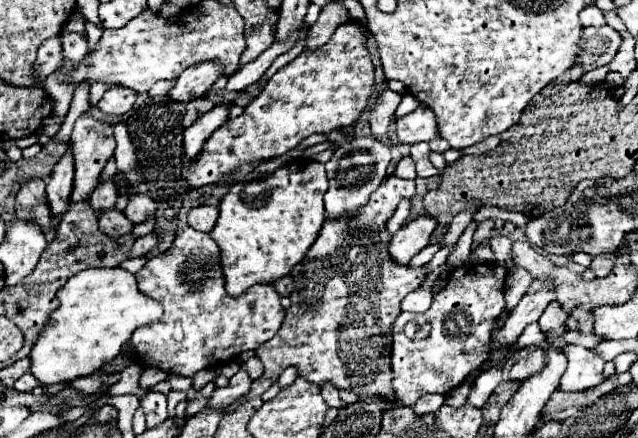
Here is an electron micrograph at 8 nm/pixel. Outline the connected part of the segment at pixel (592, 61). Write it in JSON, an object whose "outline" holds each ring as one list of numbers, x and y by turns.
{"outline":[[604,25,604,27,588,27,582,31,580,37,580,51,576,55,576,65,582,67,584,73,608,65,614,55,618,53,618,47,622,43,622,37,618,35,618,31,614,31,612,27]]}

